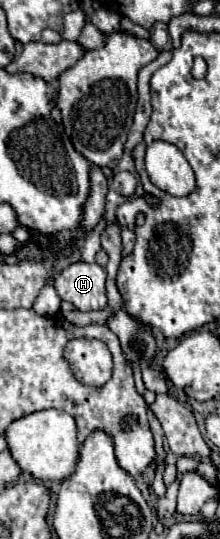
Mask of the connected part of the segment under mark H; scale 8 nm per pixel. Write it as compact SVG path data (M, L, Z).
M75 262L67 266L53 276L53 284L59 298L79 310L103 310L107 306L105 270L95 262Z

